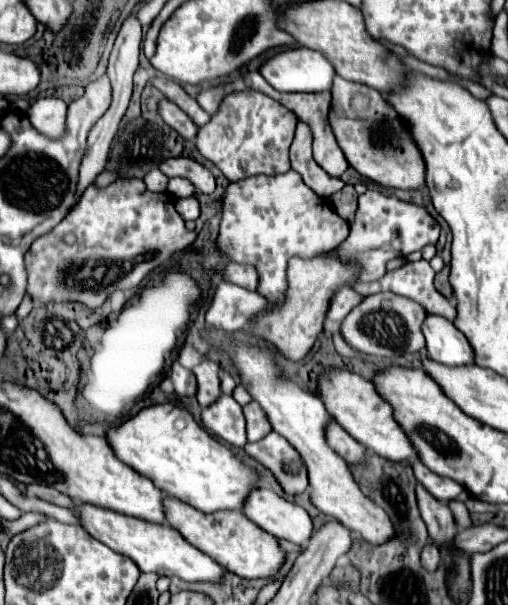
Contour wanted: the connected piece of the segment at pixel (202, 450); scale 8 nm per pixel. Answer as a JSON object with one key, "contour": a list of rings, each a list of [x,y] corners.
{"contour":[[[172,404],[140,410],[134,418],[108,430],[108,442],[116,456],[136,472],[150,478],[168,496],[174,496],[200,512],[244,510],[248,494],[260,486],[260,474],[234,456],[224,444],[192,420],[190,412]]]}

